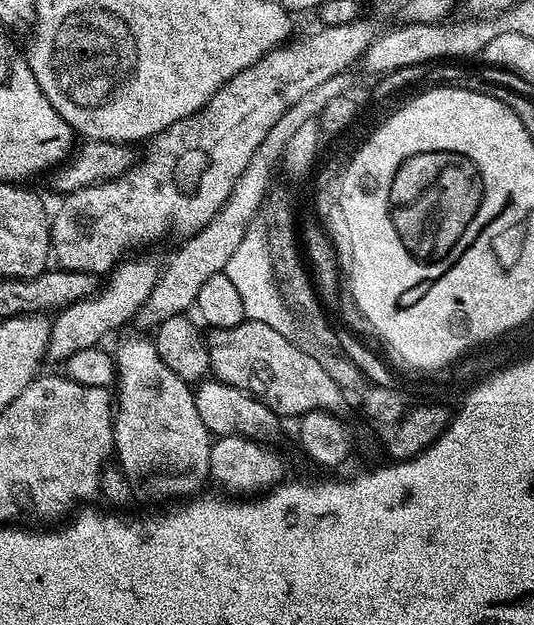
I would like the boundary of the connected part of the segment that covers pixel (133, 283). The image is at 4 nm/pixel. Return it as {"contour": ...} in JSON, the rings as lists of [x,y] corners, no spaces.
{"contour":[[[130,259],[118,264],[109,272],[110,284],[103,286],[97,295],[88,299],[79,299],[70,307],[64,307],[53,316],[50,325],[50,344],[46,346],[46,359],[65,361],[72,353],[80,353],[80,349],[99,346],[109,331],[130,323],[135,315],[149,299],[149,295],[160,278],[160,267],[150,259]]]}

